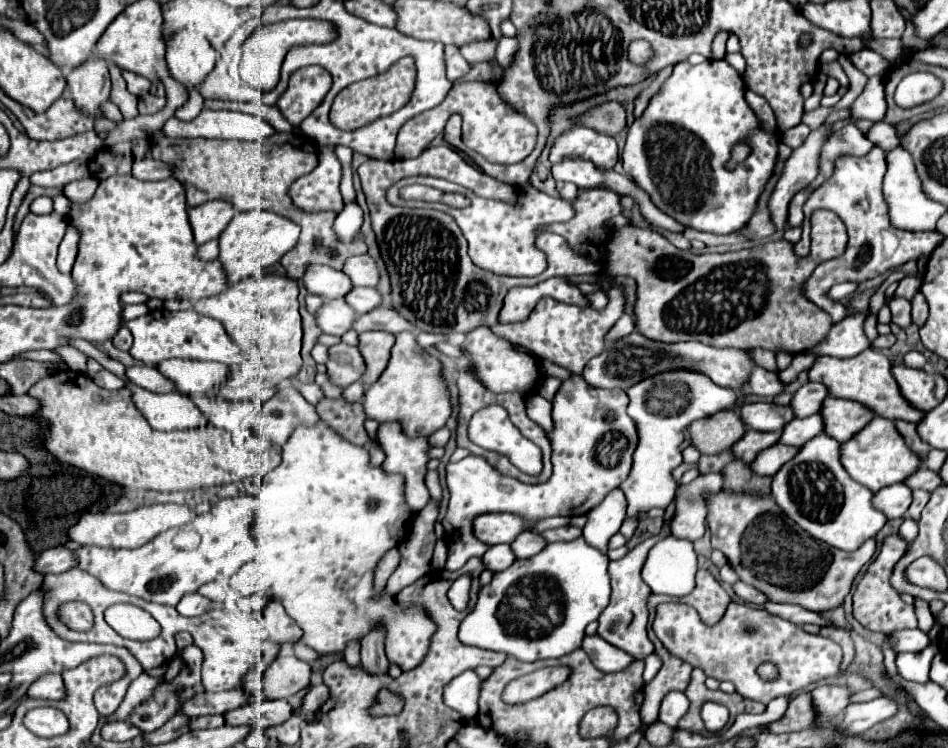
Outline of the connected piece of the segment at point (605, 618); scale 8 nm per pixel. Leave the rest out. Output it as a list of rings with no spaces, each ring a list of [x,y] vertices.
[[[672,518],[664,524],[662,532],[654,538],[648,538],[644,542],[640,542],[634,550],[630,550],[624,558],[616,560],[616,562],[610,562],[610,578],[612,578],[612,600],[608,604],[608,608],[602,612],[602,616],[598,618],[600,626],[598,626],[598,636],[602,636],[606,642],[610,642],[612,646],[628,652],[630,656],[638,658],[638,660],[644,660],[648,654],[654,652],[654,644],[652,640],[648,638],[648,596],[652,594],[652,590],[646,586],[646,582],[642,580],[640,572],[642,572],[642,566],[646,562],[646,556],[648,556],[648,550],[660,540],[660,538],[666,538],[670,536],[670,522]]]

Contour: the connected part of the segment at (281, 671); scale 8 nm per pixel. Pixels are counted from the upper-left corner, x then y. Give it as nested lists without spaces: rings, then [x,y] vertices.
[[[278,656],[262,680],[258,680],[254,674],[248,674],[244,678],[244,688],[254,696],[260,692],[268,700],[290,698],[310,686],[310,676],[312,666],[308,662],[302,662],[296,656]]]

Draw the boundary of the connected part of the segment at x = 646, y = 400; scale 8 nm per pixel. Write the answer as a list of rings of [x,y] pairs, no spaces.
[[[674,370],[638,382],[628,390],[628,398],[628,416],[638,428],[640,442],[634,452],[632,472],[620,484],[620,490],[626,494],[628,500],[626,516],[638,518],[640,512],[648,512],[650,508],[668,508],[668,504],[674,500],[680,484],[672,478],[672,470],[682,464],[680,444],[686,438],[688,426],[694,420],[732,408],[736,404],[736,394],[732,390],[716,386],[704,374]]]

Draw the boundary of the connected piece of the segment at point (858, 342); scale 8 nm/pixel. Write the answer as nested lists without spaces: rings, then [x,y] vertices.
[[[866,314],[846,316],[840,324],[830,328],[824,342],[818,342],[814,348],[810,348],[806,352],[812,352],[816,358],[820,358],[820,356],[852,358],[852,356],[860,354],[870,344],[862,330],[864,318],[866,318]]]

